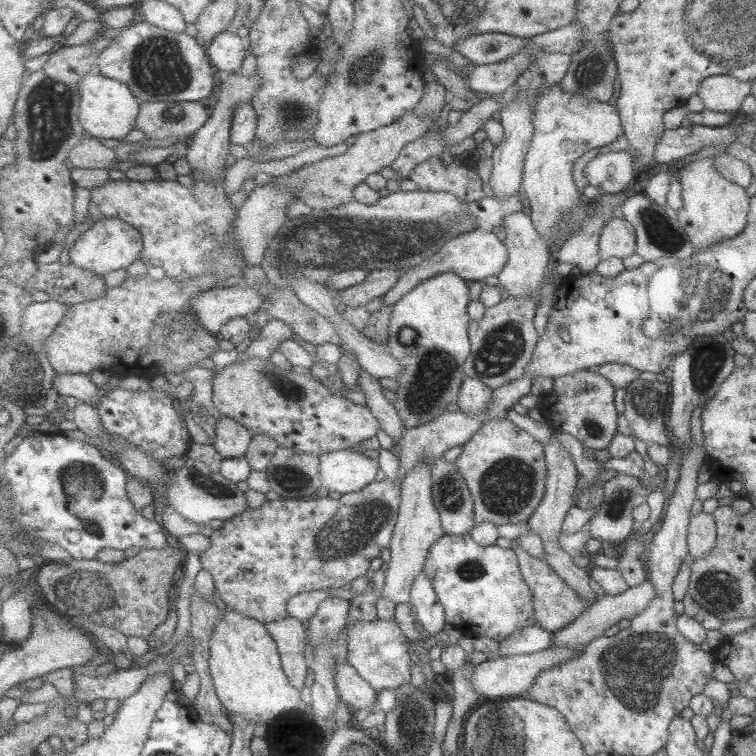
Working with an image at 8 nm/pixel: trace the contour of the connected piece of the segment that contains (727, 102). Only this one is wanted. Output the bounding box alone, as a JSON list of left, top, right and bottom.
[697,75,751,112]

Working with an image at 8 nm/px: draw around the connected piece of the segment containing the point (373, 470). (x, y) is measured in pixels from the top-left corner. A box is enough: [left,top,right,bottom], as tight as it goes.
[321,449,380,495]

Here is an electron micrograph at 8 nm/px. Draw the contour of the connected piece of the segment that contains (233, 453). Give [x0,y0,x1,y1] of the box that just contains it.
[215,416,255,458]

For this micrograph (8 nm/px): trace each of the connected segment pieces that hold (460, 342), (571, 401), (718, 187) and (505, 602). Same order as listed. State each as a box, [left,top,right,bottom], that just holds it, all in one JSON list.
[[389,272,473,427],[540,368,618,449],[676,157,751,250],[425,533,536,641]]

